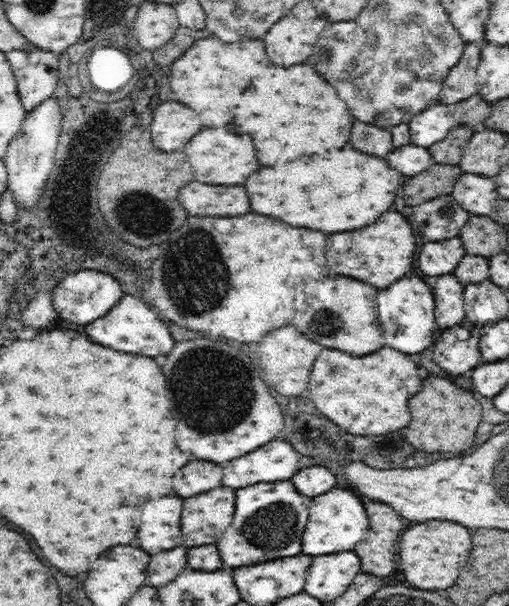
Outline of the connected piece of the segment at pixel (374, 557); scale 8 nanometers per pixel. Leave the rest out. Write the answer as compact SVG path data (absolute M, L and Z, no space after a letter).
M370 502L365 508L370 518L370 534L354 548L354 552L362 560L362 571L374 576L388 576L396 568L394 552L404 526L402 518L382 502Z

